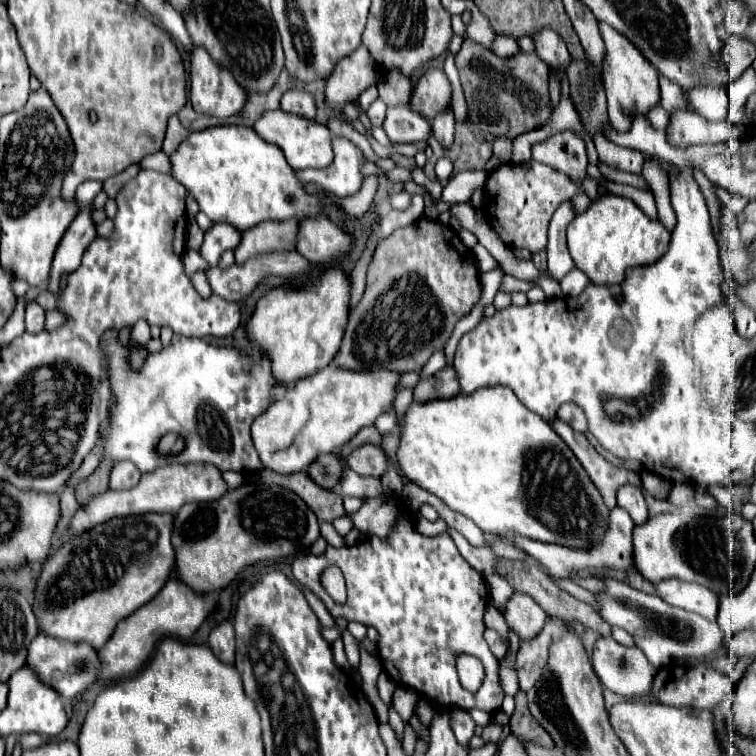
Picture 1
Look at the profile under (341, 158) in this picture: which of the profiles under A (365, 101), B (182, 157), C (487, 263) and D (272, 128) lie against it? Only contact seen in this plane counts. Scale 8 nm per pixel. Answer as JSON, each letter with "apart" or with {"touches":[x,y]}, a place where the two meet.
{"A":"apart","B":{"touches":[298,180]},"C":"apart","D":{"touches":[326,166]}}

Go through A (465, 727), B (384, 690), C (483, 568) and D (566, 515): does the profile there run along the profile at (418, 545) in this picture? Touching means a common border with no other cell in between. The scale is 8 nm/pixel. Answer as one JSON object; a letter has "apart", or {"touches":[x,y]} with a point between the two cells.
{"A":{"touches":[459,710]},"B":{"touches":[390,678]},"C":{"touches":[463,556]},"D":"apart"}

